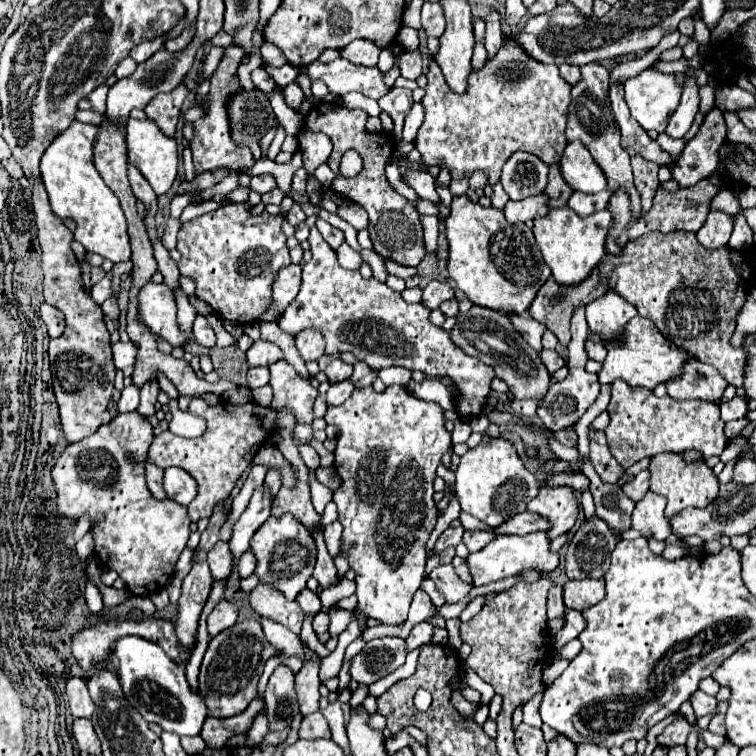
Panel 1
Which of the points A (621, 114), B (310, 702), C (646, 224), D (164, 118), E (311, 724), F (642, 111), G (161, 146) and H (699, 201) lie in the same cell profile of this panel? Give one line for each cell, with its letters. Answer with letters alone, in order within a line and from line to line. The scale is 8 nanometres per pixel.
A
B
C H
D
E
F
G

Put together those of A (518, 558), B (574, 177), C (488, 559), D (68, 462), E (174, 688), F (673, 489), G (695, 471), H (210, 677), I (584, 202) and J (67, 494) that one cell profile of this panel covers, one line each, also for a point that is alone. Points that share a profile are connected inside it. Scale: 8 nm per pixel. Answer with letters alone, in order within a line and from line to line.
A C
B
D J
E
F G
H
I

